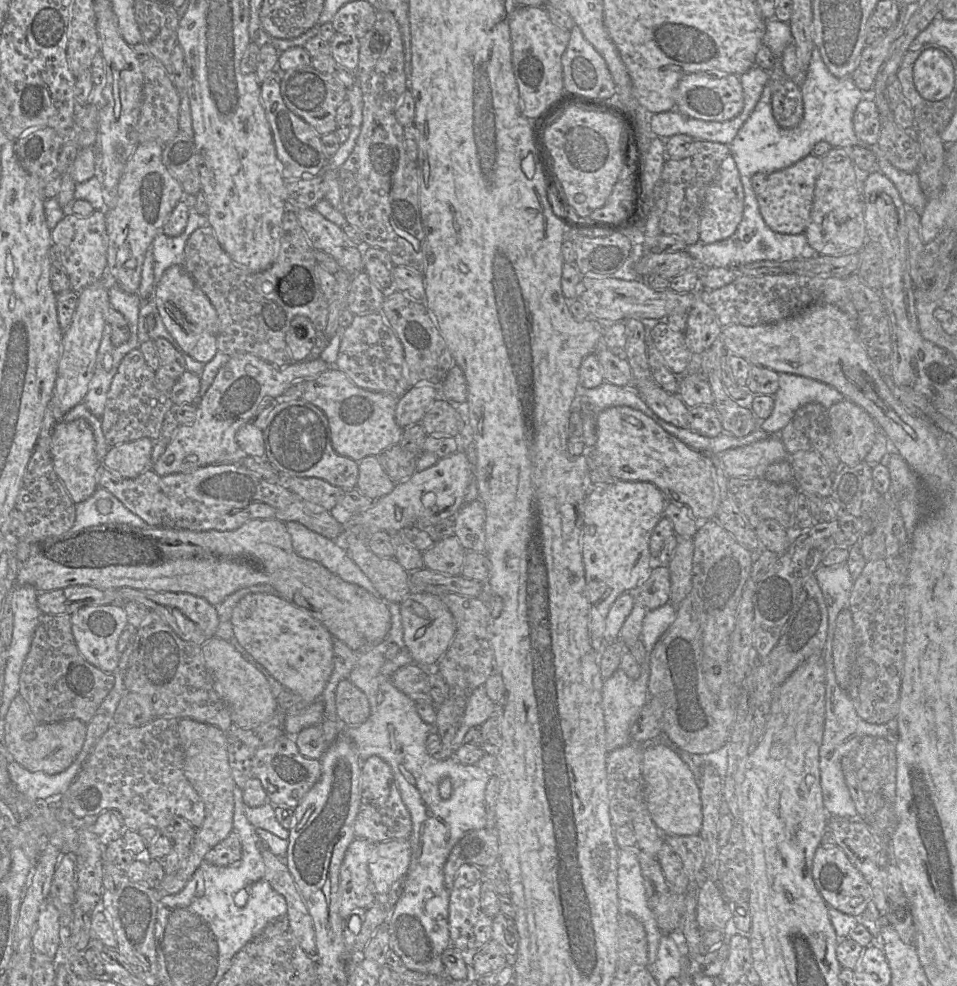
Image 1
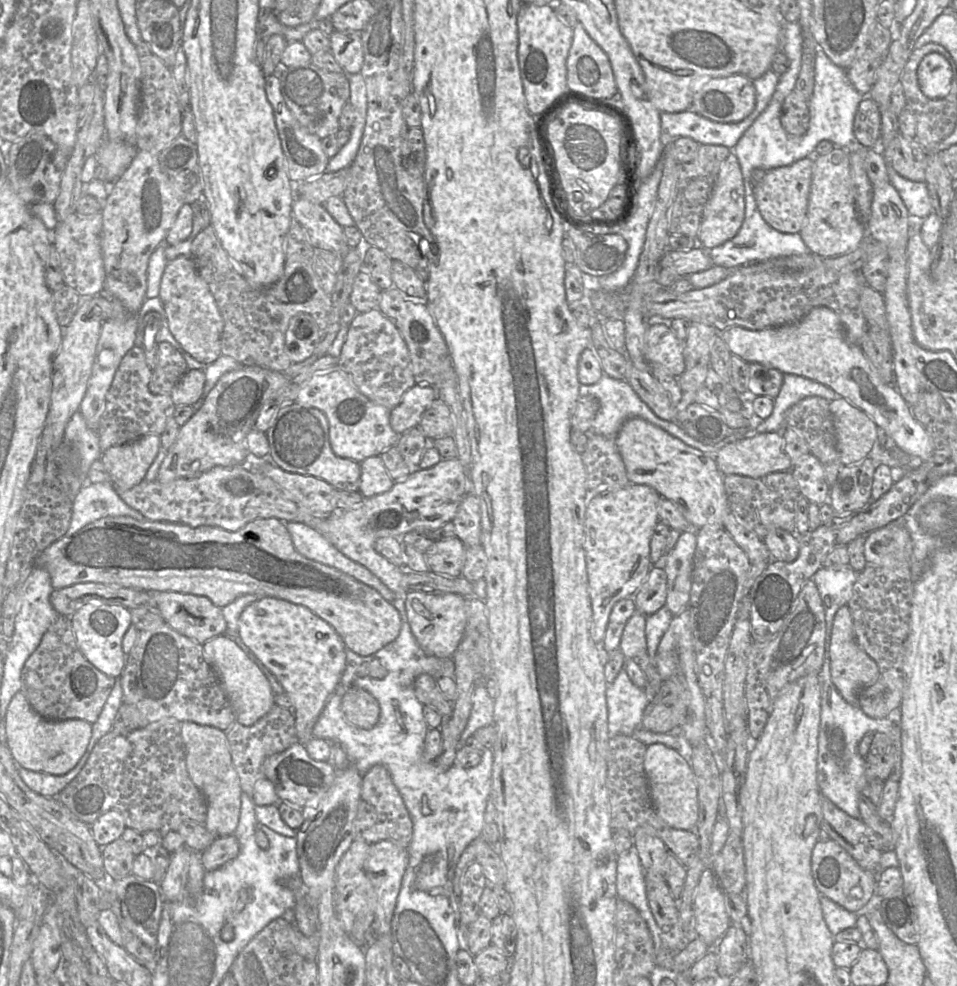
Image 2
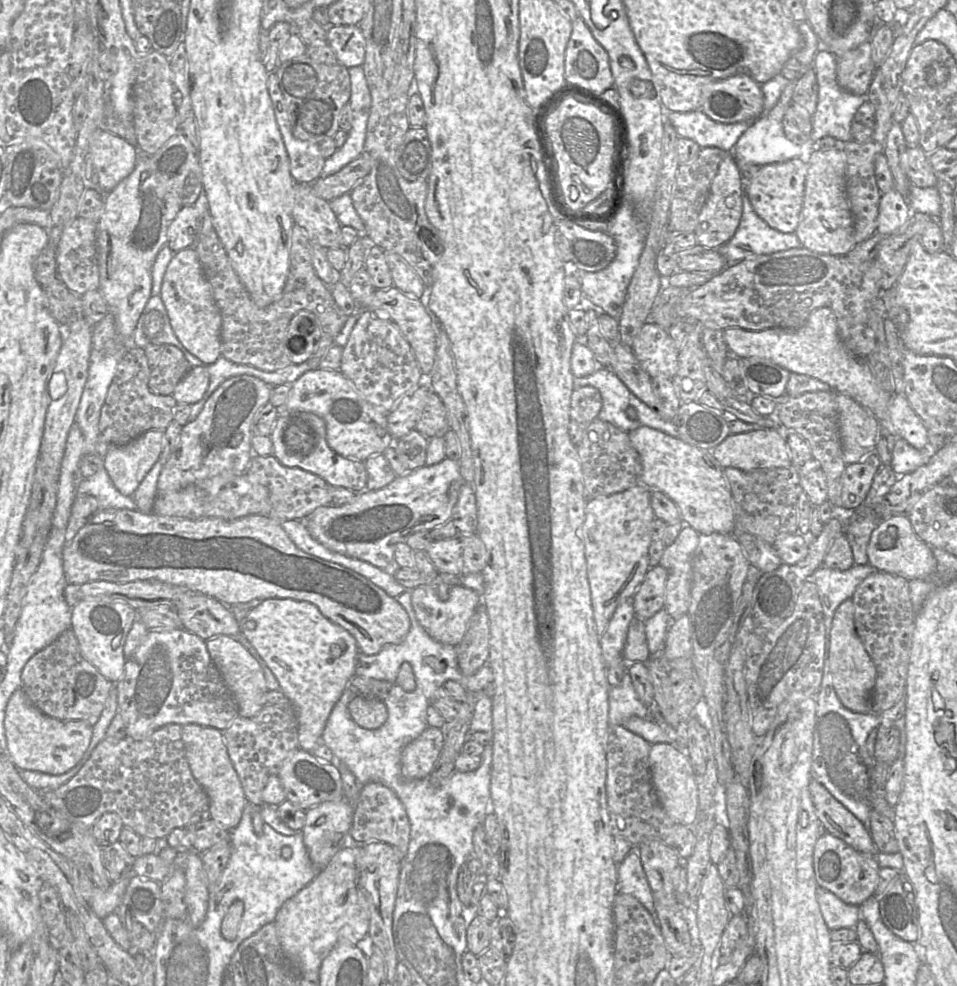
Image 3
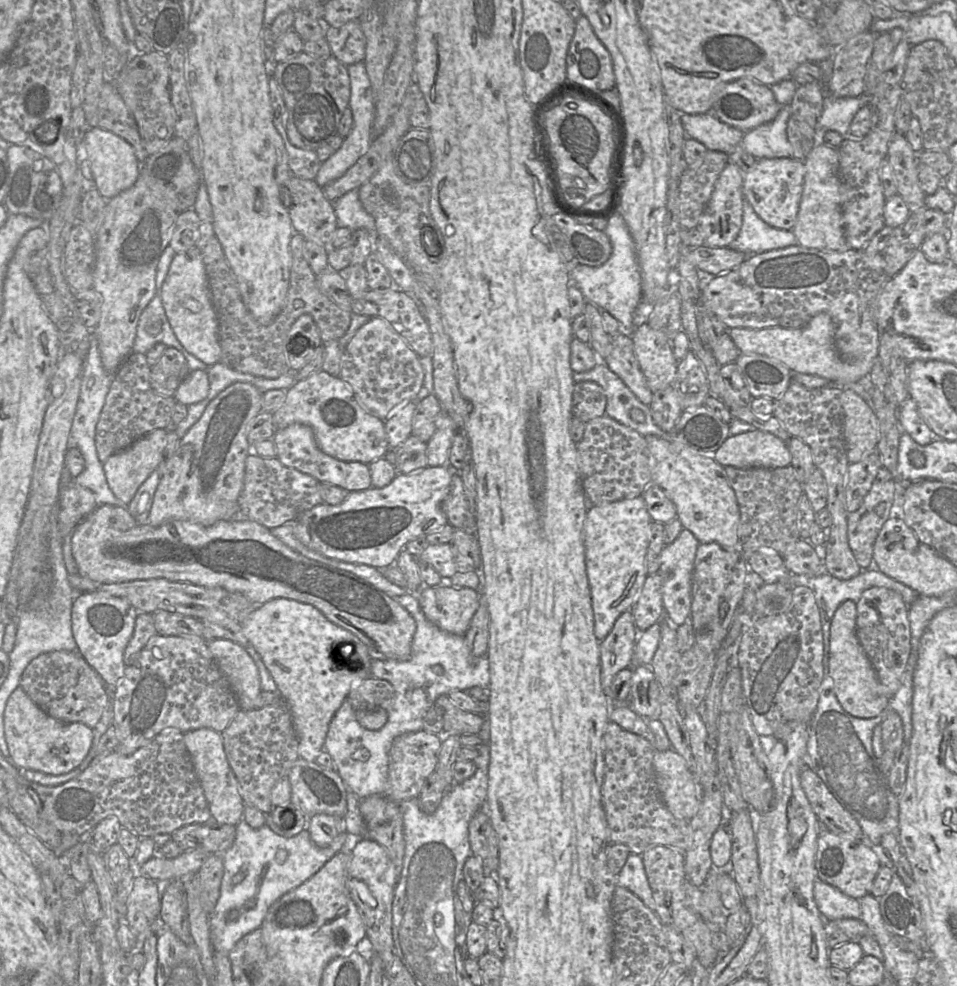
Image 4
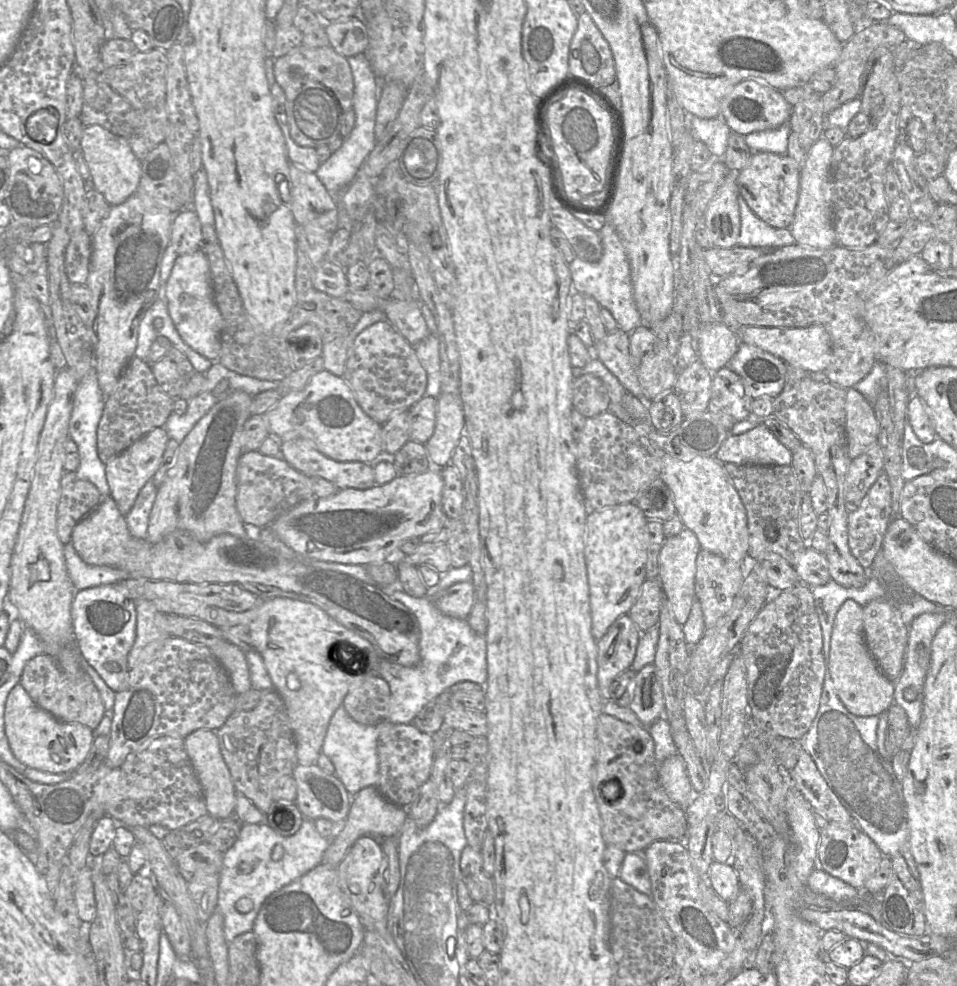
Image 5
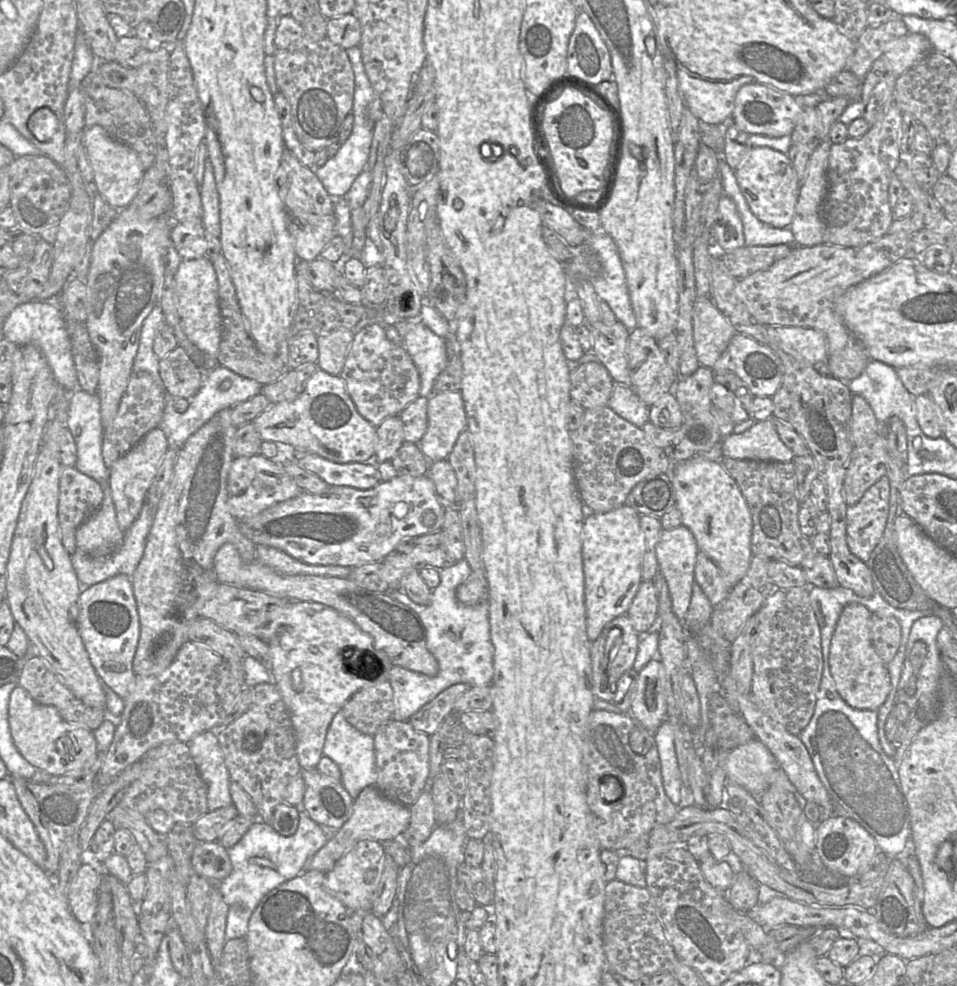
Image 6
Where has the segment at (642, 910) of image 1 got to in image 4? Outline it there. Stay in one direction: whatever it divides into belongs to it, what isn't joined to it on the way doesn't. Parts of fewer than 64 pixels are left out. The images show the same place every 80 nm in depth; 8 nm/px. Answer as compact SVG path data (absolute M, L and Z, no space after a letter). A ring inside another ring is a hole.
M630 853L624 866L617 874L617 884L631 891L655 913L656 904L641 855Z

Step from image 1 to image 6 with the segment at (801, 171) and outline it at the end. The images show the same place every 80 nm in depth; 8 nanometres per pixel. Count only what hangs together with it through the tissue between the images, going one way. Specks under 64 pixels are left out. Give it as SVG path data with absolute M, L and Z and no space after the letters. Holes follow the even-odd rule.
M752 147L734 172L739 189L751 212L760 221L772 227L790 228L801 181L788 155L769 147Z

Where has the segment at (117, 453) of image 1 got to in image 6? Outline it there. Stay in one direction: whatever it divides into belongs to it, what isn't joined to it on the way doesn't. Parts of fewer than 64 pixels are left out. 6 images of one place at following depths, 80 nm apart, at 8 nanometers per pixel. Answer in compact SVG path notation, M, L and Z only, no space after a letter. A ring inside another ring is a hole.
M156 427L149 431L128 453L110 466L108 485L116 510L117 522L124 532L136 520L146 502L149 487L168 448L164 432Z

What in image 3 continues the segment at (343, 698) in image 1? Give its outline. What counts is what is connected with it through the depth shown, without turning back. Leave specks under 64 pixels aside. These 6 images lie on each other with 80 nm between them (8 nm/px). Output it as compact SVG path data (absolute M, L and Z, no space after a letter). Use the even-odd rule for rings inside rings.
M357 695L349 702L349 712L354 722L364 729L377 729L387 720L388 712L383 701Z

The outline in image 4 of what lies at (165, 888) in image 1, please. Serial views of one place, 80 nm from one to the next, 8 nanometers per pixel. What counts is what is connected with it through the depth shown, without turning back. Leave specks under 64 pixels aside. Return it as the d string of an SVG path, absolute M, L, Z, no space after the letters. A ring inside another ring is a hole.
M199 728L185 732L183 738L195 775L208 801L211 819L217 823L236 826L243 819L246 804L239 793L238 781L226 758L221 733L211 728Z

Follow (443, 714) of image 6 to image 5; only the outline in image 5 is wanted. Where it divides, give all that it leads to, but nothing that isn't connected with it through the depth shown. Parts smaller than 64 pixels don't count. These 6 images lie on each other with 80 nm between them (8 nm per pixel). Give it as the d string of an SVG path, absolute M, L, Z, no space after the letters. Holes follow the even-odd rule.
M471 681L459 682L429 702L417 714L411 724L417 727L420 731L432 735L440 729L442 723L444 722L445 712L450 707L450 696L454 692L480 690L483 688L484 687Z

